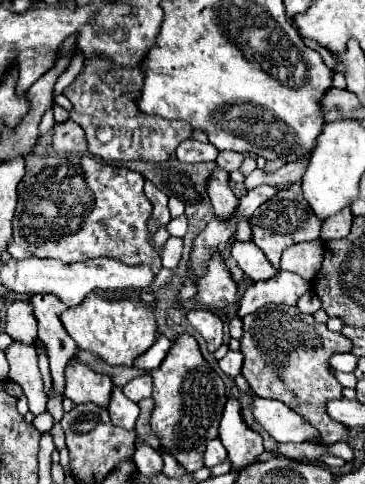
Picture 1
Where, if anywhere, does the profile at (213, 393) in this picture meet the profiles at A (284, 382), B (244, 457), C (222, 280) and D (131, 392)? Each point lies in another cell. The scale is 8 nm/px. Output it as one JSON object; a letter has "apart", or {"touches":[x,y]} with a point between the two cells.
{"A":"apart","B":{"touches":[221,416]},"C":"apart","D":{"touches":[152,384]}}

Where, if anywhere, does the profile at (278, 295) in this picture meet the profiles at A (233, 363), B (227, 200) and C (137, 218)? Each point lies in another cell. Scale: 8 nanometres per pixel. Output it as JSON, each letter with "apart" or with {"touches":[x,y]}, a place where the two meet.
{"A":"apart","B":"apart","C":"apart"}

